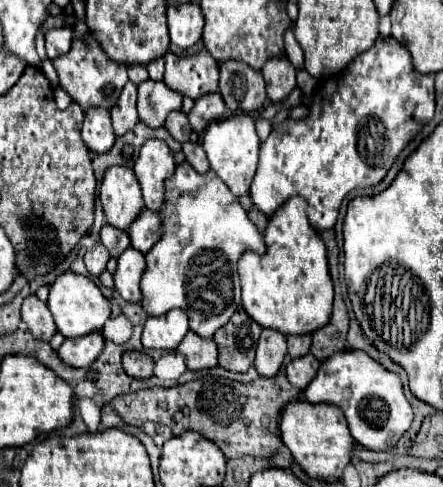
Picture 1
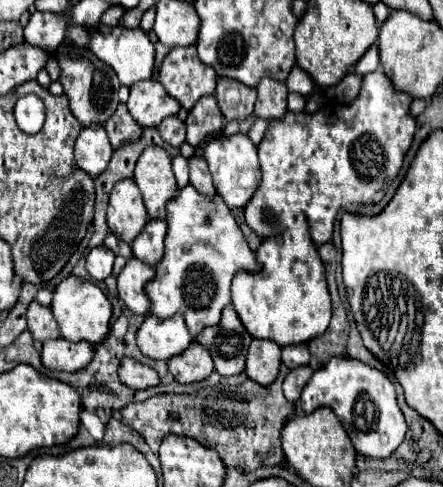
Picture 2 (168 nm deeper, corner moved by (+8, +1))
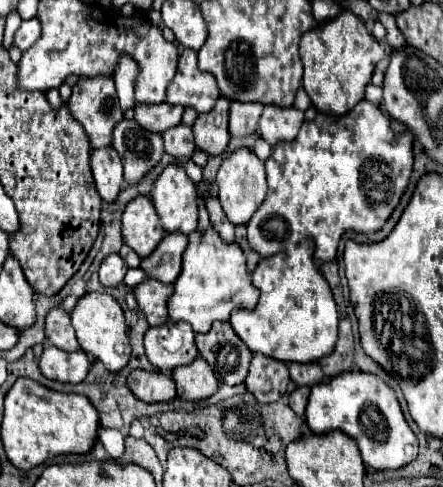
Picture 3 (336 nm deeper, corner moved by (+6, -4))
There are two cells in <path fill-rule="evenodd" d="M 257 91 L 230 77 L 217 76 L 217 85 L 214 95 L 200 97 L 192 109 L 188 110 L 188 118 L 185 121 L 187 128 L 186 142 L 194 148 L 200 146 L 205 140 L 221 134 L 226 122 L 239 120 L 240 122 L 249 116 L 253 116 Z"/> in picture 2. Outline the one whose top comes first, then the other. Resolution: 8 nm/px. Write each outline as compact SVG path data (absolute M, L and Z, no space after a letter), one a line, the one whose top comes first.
M217 76L217 85L214 94L225 122L239 120L253 116L257 91L230 77Z
M215 96L200 97L192 109L188 110L188 118L185 121L186 142L196 148L211 136L221 134L225 123L225 117L221 113Z

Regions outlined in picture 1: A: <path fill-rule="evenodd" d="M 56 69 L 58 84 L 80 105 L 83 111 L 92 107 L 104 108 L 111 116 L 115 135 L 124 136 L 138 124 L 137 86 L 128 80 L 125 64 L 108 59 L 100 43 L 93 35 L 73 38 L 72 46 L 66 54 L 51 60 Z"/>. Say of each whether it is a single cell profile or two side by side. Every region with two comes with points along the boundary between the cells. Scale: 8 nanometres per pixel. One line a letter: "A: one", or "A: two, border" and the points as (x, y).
A: two, border (129, 81), (121, 89), (119, 96), (109, 111)

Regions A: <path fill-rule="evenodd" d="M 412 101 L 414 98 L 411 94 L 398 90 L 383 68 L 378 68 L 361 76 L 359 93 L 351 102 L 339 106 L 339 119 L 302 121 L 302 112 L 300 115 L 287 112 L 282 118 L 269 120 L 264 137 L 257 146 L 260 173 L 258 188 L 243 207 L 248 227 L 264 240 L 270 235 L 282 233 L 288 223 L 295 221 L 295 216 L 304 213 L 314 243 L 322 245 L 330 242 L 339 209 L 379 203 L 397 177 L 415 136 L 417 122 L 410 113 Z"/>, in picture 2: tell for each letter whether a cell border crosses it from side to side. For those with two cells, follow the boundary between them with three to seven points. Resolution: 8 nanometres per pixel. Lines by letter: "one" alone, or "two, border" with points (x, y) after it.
A: one

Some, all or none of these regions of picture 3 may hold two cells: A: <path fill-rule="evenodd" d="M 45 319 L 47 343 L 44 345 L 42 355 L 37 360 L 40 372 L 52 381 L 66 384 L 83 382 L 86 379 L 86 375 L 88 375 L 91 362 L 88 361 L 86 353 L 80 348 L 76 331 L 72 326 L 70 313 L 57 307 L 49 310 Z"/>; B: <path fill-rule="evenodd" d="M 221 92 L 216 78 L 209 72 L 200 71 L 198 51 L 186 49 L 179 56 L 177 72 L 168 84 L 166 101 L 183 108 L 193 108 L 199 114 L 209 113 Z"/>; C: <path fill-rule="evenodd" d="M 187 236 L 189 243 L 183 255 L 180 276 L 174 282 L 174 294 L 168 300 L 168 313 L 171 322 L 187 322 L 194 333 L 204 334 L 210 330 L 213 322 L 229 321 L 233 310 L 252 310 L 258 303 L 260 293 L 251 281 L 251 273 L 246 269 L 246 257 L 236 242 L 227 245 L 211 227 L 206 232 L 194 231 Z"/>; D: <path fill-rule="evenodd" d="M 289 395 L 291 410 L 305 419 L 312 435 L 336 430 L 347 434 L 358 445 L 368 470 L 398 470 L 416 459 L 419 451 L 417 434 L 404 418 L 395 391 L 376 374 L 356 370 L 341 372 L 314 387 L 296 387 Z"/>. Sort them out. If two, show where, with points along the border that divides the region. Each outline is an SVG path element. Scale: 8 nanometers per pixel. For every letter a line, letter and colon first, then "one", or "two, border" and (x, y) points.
A: two, border (46, 344), (54, 345), (69, 352), (80, 349)
B: one
C: one
D: two, border (311, 388), (304, 410), (305, 418)

